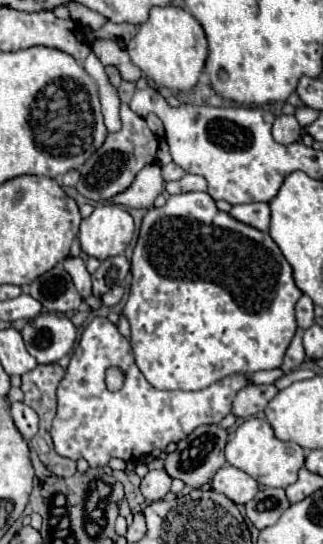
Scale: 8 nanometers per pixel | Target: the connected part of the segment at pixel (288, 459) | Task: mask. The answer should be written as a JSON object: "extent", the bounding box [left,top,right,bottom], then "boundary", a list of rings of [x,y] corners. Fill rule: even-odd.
{"extent":[226,418,306,488],"boundary":[[[250,418],[238,426],[232,438],[226,444],[226,460],[228,464],[240,468],[248,476],[252,476],[258,484],[270,488],[286,488],[296,482],[298,470],[304,466],[306,452],[296,442],[278,440],[272,426],[266,420]]]}

